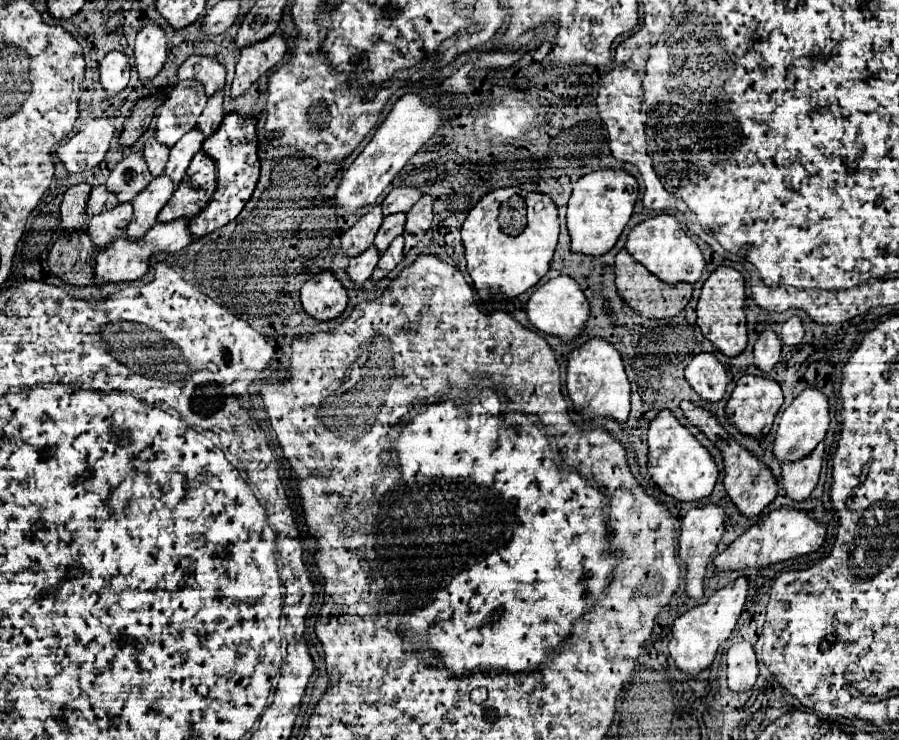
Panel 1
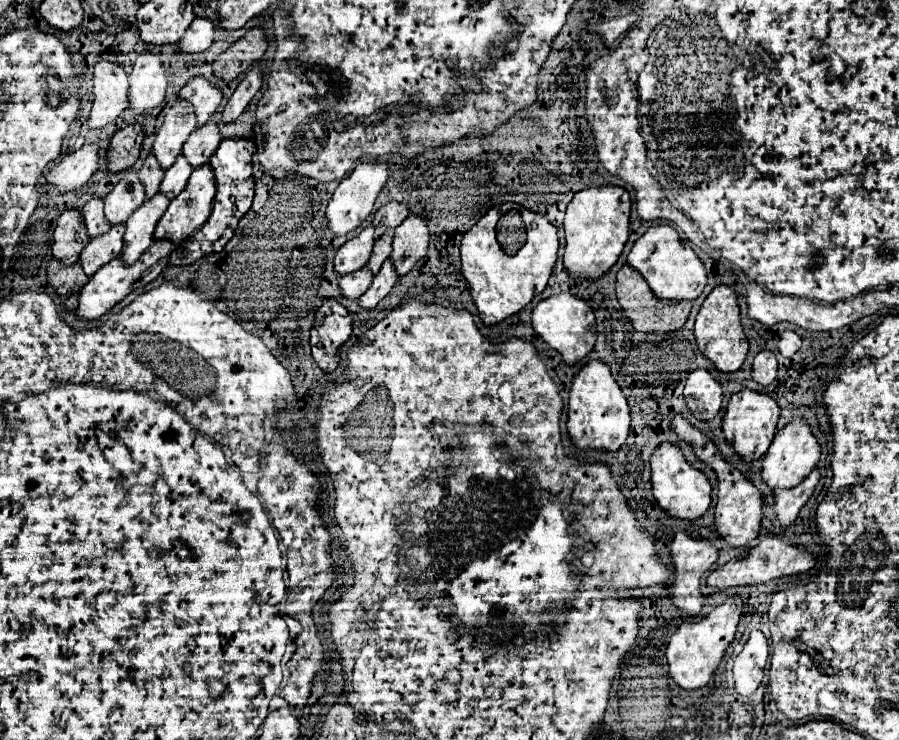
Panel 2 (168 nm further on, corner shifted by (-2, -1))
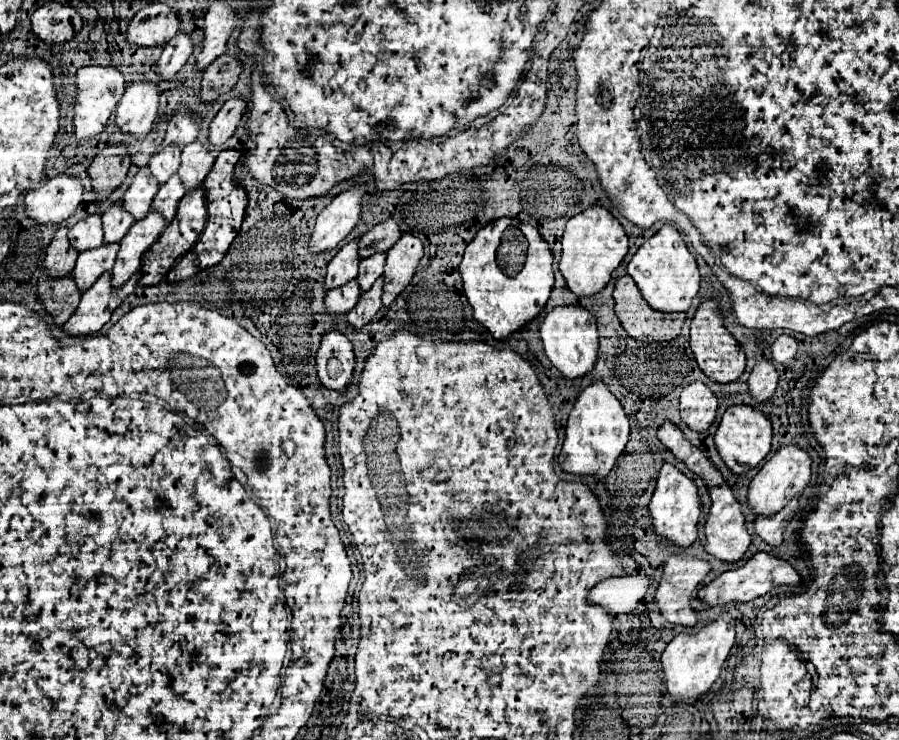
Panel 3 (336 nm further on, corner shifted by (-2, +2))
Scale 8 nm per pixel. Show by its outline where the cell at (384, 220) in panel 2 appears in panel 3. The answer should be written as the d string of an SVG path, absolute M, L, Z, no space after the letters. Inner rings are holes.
M386 219L384 223L372 227L358 239L358 255L360 259L372 257L374 253L386 253L398 239L402 237L394 219Z

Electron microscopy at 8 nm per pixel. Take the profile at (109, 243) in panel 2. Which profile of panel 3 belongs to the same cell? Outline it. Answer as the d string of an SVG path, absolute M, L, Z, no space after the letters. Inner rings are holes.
M118 243L102 245L98 249L90 249L90 251L78 255L76 267L72 271L72 279L76 281L76 287L80 293L90 289L102 273L112 271L116 253L118 253Z

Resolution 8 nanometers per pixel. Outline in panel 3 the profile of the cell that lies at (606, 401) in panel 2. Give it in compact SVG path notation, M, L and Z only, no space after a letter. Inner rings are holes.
M594 381L580 393L568 417L566 439L558 457L560 469L572 475L594 475L598 479L604 479L614 467L620 453L624 451L628 435L630 435L630 421L620 401L608 391L608 387L602 381Z

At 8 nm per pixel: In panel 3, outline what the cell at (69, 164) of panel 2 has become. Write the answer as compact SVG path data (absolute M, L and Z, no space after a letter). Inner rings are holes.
M56 175L42 187L24 197L26 217L36 225L54 225L66 221L82 201L82 181L78 177Z

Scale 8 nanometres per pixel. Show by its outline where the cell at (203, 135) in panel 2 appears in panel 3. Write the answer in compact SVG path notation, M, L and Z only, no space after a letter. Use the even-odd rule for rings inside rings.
M190 143L182 147L182 165L178 169L178 177L188 191L202 187L206 173L212 169L216 161L216 153L210 153L200 143Z

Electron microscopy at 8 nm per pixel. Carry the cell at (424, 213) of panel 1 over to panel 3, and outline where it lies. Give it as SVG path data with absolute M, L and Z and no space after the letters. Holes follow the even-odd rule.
M404 233L394 243L394 249L390 249L386 255L382 307L390 307L390 303L408 287L422 255L424 255L424 247L420 239L410 233Z

